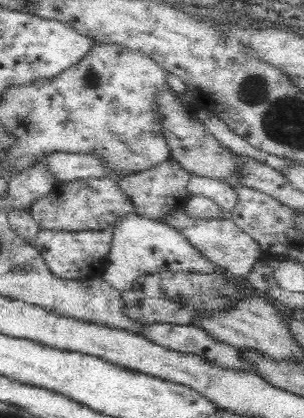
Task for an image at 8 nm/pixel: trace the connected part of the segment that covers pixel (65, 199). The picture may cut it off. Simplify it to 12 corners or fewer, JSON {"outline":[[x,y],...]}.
{"outline":[[117,180],[54,183],[29,205],[40,229],[109,230],[134,211]]}

